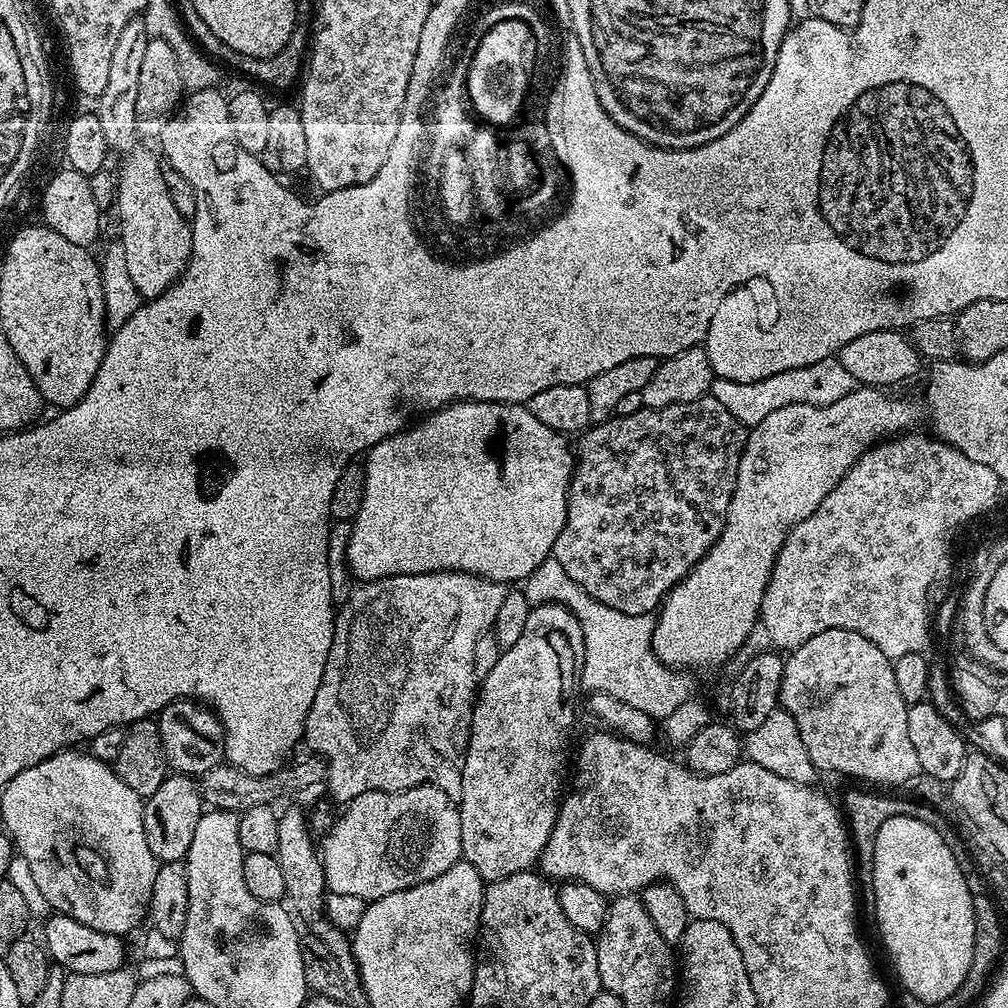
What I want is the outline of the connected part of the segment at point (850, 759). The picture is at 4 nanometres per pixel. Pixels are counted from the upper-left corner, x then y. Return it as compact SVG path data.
M822 630L822 634L814 634L814 638L810 638L810 642L802 642L802 646L793 648L787 653L780 687L779 707L787 711L791 718L794 718L794 722L798 726L798 734L802 736L806 751L810 754L810 760L821 773L841 772L842 775L853 776L856 780L869 780L872 783L869 785L880 786L876 784L904 784L912 775L920 772L918 754L914 754L914 746L910 743L909 705L904 703L902 694L898 694L898 686L894 682L892 661L886 658L886 654L882 654L882 650L878 650L878 646L874 646L874 642L870 642L870 638L866 638L854 630Z

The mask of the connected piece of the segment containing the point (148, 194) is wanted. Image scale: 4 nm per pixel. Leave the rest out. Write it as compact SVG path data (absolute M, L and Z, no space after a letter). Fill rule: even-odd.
M137 146L123 157L124 165L121 166L120 172L118 171L114 205L114 212L120 215L118 243L120 249L124 251L124 270L130 274L138 294L145 301L161 296L184 273L192 256L192 226L189 217L178 214L178 209L170 199L170 190L166 190L161 157L153 152L143 146Z

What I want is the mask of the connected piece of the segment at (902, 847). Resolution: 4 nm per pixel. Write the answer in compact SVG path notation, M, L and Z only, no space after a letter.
M895 816L886 818L886 822L878 826L874 862L870 867L870 887L876 899L876 924L903 991L922 1002L939 1006L962 986L974 958L974 894L966 886L960 863L944 841L943 832L913 816Z

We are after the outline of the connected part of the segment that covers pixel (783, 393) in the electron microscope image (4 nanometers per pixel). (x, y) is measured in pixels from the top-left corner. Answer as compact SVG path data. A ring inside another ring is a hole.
M829 358L814 362L814 366L802 366L798 370L786 370L782 374L770 374L770 378L762 378L758 382L730 382L716 378L713 379L710 395L722 402L722 406L726 406L726 410L730 410L730 414L734 414L738 422L745 426L755 426L762 422L762 418L774 414L774 410L782 410L782 406L830 406L855 392L857 387L856 380L845 370L840 359Z

